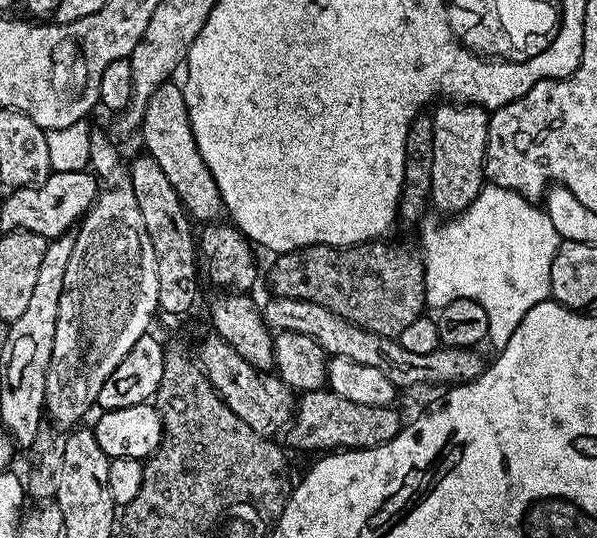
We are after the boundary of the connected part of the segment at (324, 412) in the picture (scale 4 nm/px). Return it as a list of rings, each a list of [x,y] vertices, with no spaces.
[[[329,390],[304,392],[297,397],[292,423],[285,433],[286,440],[306,452],[318,452],[314,454],[327,450],[375,448],[396,438],[402,429],[404,417],[396,409],[394,406],[360,406],[360,402],[348,402],[348,398],[340,398],[340,394]]]

